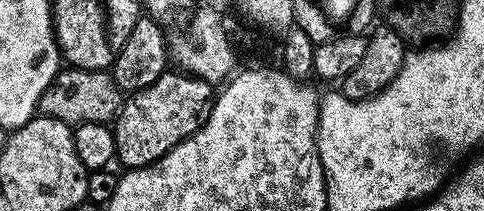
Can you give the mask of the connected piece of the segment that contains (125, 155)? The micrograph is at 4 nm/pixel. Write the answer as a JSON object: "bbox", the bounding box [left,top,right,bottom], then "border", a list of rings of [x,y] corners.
{"bbox":[111,70,215,169],"border":[[[167,70],[158,80],[151,82],[151,86],[124,97],[119,114],[111,124],[117,151],[115,160],[118,165],[122,164],[122,169],[146,168],[147,165],[161,160],[171,149],[182,144],[188,136],[195,135],[207,122],[215,99],[214,85],[200,80],[195,75],[186,74],[181,70],[176,71]]]}

